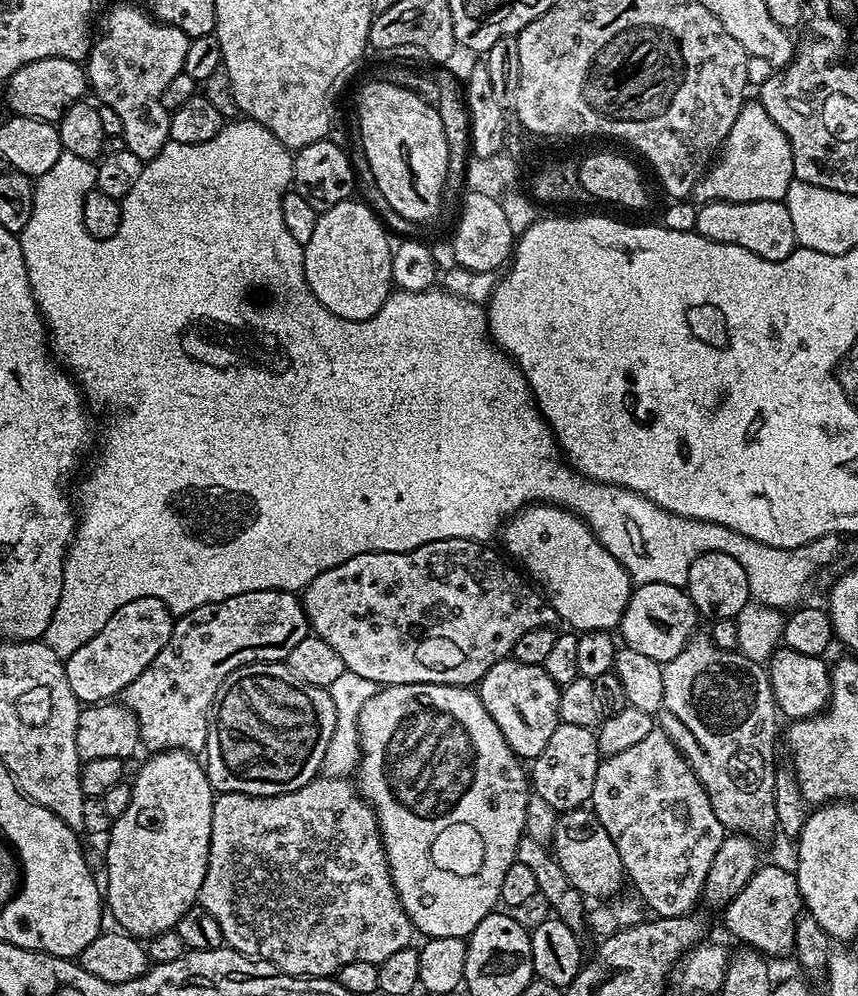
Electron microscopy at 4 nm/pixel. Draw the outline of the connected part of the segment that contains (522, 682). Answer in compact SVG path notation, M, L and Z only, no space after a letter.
M511 658L500 660L479 682L478 691L482 706L494 718L498 730L502 730L502 738L510 746L514 755L531 762L542 750L546 750L546 742L550 742L550 734L560 724L558 714L558 698L561 685L546 674L539 664L527 664Z

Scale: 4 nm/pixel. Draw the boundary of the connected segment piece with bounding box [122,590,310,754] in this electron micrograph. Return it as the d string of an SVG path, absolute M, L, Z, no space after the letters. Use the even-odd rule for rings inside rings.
M254 590L246 594L234 594L234 598L226 598L222 602L214 602L202 606L198 610L181 616L172 625L170 642L162 646L158 658L122 693L125 708L138 718L140 738L143 747L153 753L179 750L200 754L208 743L208 718L212 711L212 703L218 694L218 686L234 670L247 664L287 661L290 650L302 642L310 634L308 616L304 612L301 597L294 592L278 590Z

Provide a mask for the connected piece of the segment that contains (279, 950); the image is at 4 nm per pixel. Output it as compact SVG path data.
M320 776L298 790L277 796L247 796L241 792L219 793L212 802L208 869L202 882L198 904L199 907L210 910L210 914L214 914L218 926L222 926L227 947L233 948L235 952L252 956L256 960L269 960L286 974L295 976L335 977L336 973L342 970L342 966L347 966L349 962L370 962L379 966L386 958L390 958L390 954L413 943L414 929L392 881L392 871L386 858L384 837L380 835L380 823L376 820L376 812L360 795L357 785L348 778L339 780Z

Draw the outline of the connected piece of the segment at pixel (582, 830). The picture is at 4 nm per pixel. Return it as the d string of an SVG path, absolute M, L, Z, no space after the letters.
M587 807L575 808L557 815L550 848L558 866L562 868L562 873L566 874L569 882L585 898L615 897L623 889L620 887L626 884L622 858L618 858L618 846L610 842L610 834L606 834L606 826L602 826L602 822L598 822L596 815Z

